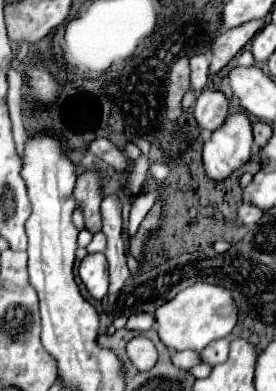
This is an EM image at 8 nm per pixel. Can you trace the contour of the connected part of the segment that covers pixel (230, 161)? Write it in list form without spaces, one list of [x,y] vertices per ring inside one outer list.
[[[246,113],[228,115],[224,125],[210,133],[204,143],[204,167],[208,177],[220,181],[250,159],[254,145],[252,123]]]

